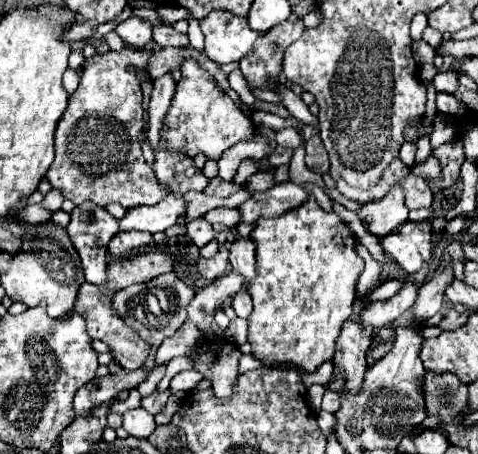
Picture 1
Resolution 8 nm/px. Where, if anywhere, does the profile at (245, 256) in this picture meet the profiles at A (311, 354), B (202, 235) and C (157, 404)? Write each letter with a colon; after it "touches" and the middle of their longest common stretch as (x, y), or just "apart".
A: touches (255, 259)
B: apart
C: apart

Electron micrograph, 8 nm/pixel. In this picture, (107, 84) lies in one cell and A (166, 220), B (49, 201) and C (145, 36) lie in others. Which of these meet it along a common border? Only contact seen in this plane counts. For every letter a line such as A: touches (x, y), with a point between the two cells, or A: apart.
A: touches (147, 204)
B: touches (60, 191)
C: touches (134, 47)

